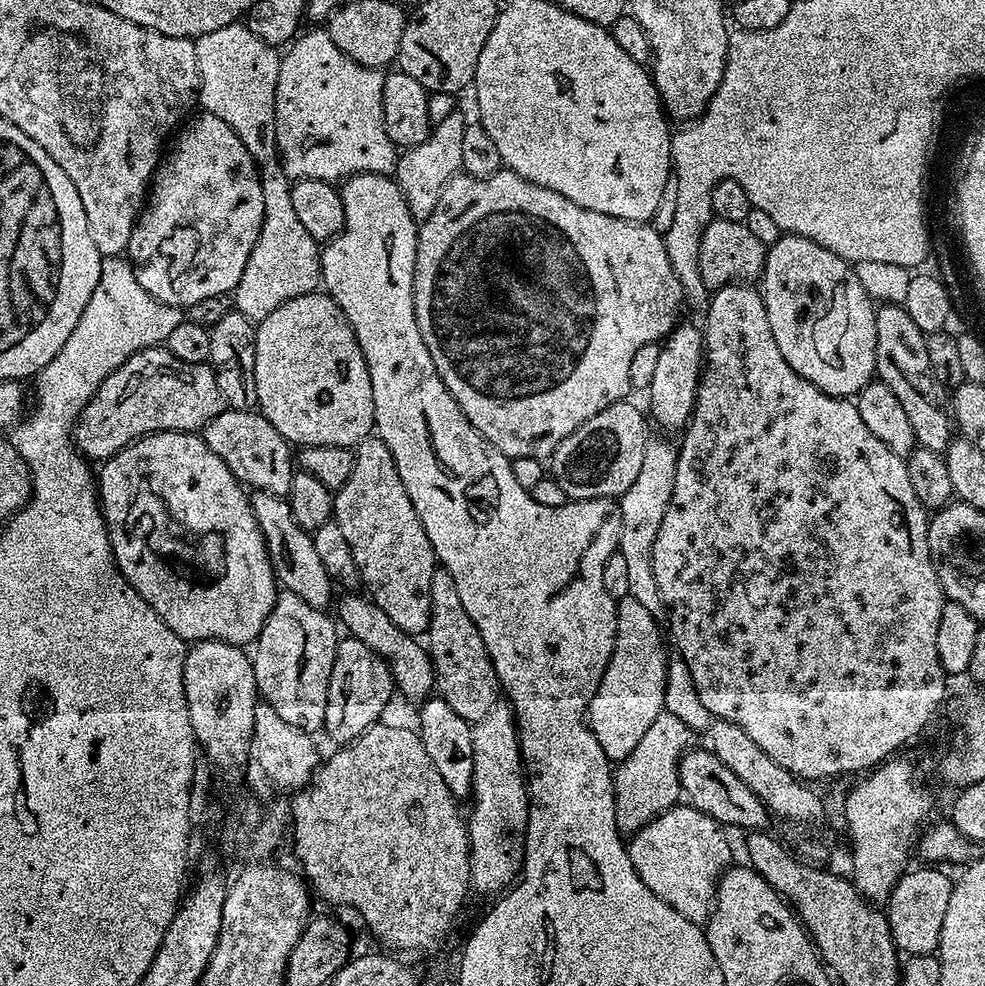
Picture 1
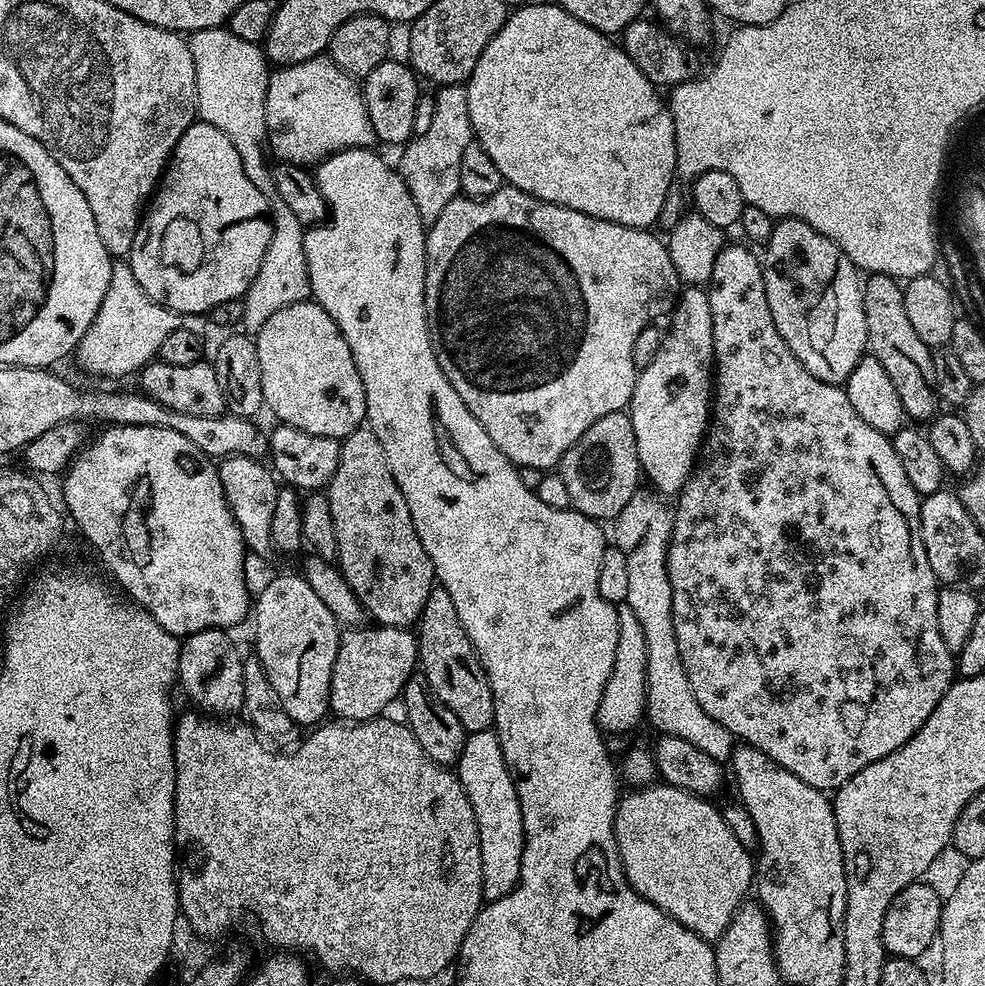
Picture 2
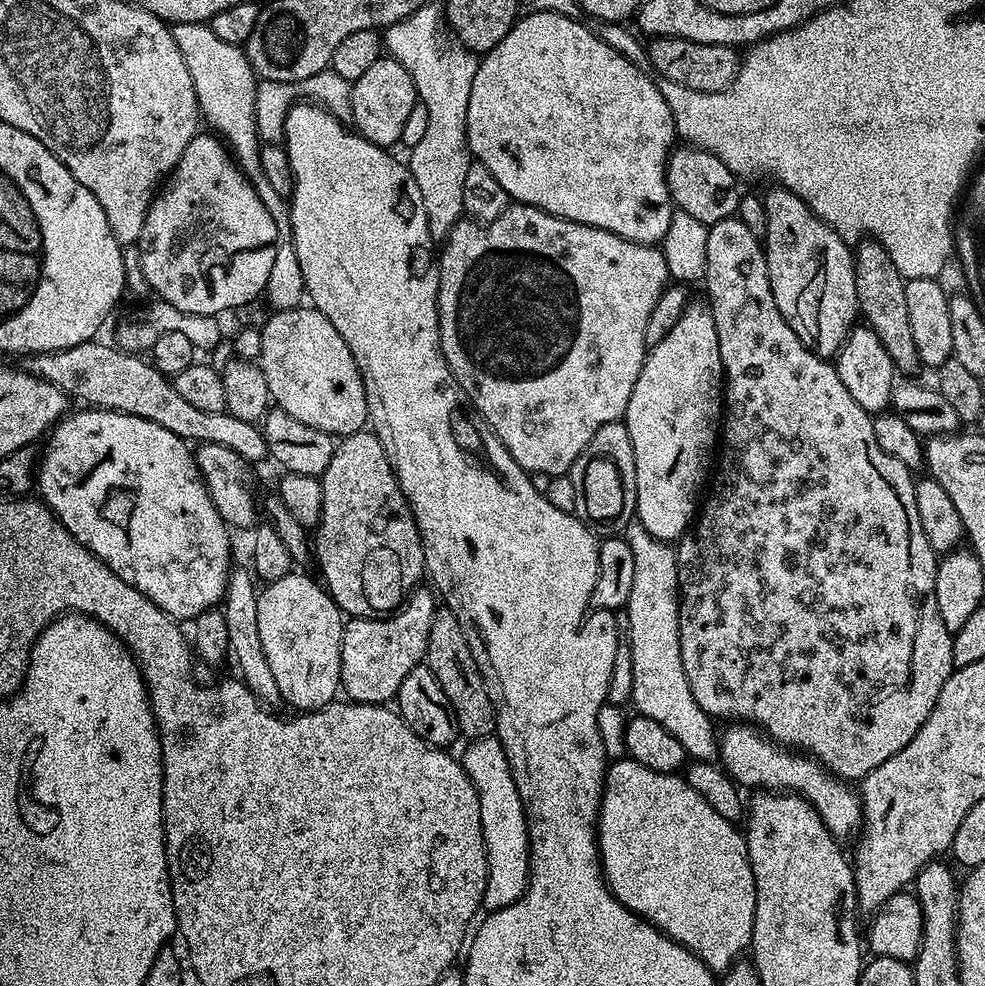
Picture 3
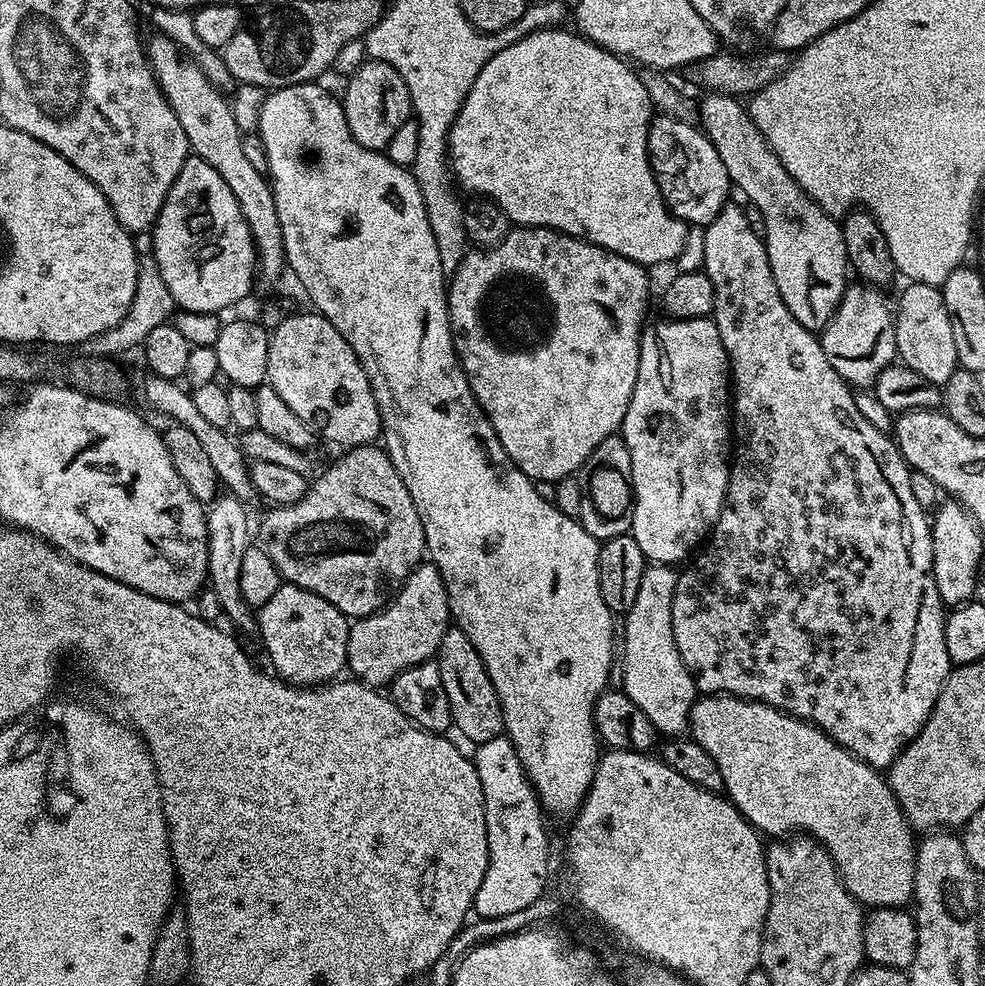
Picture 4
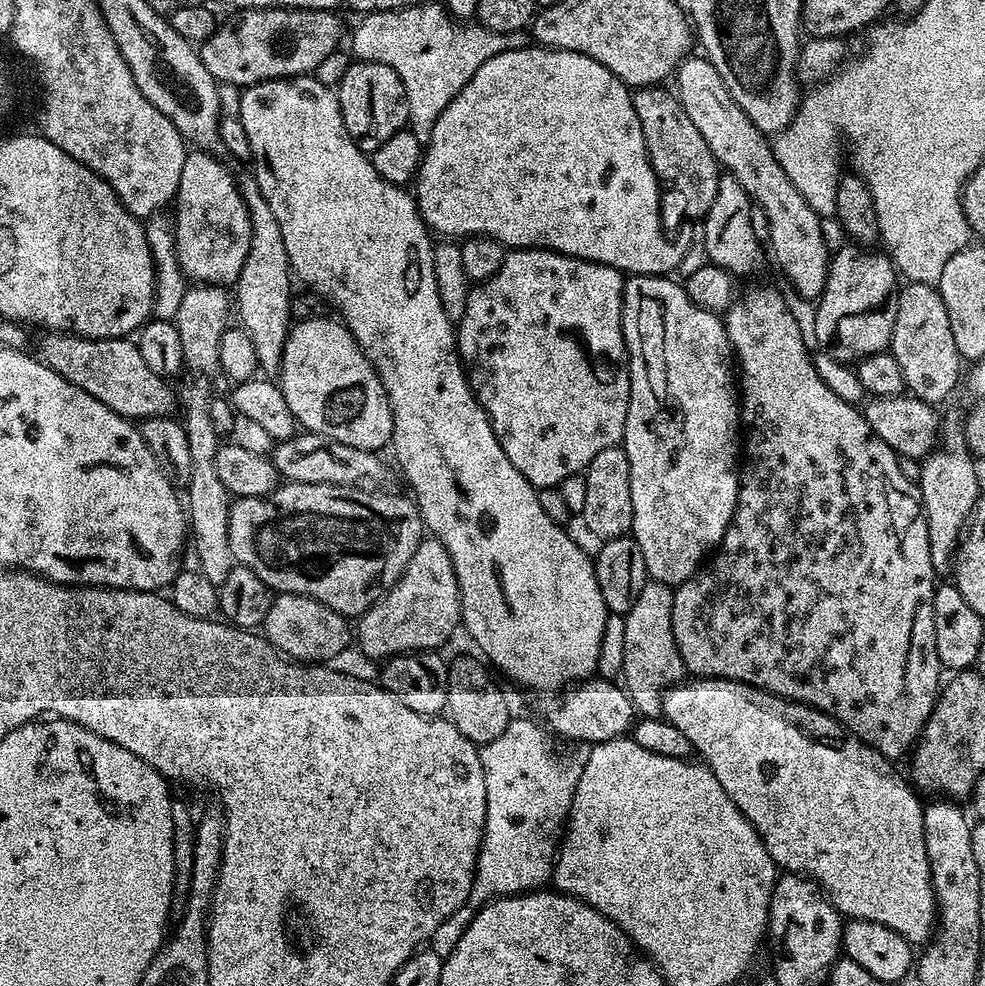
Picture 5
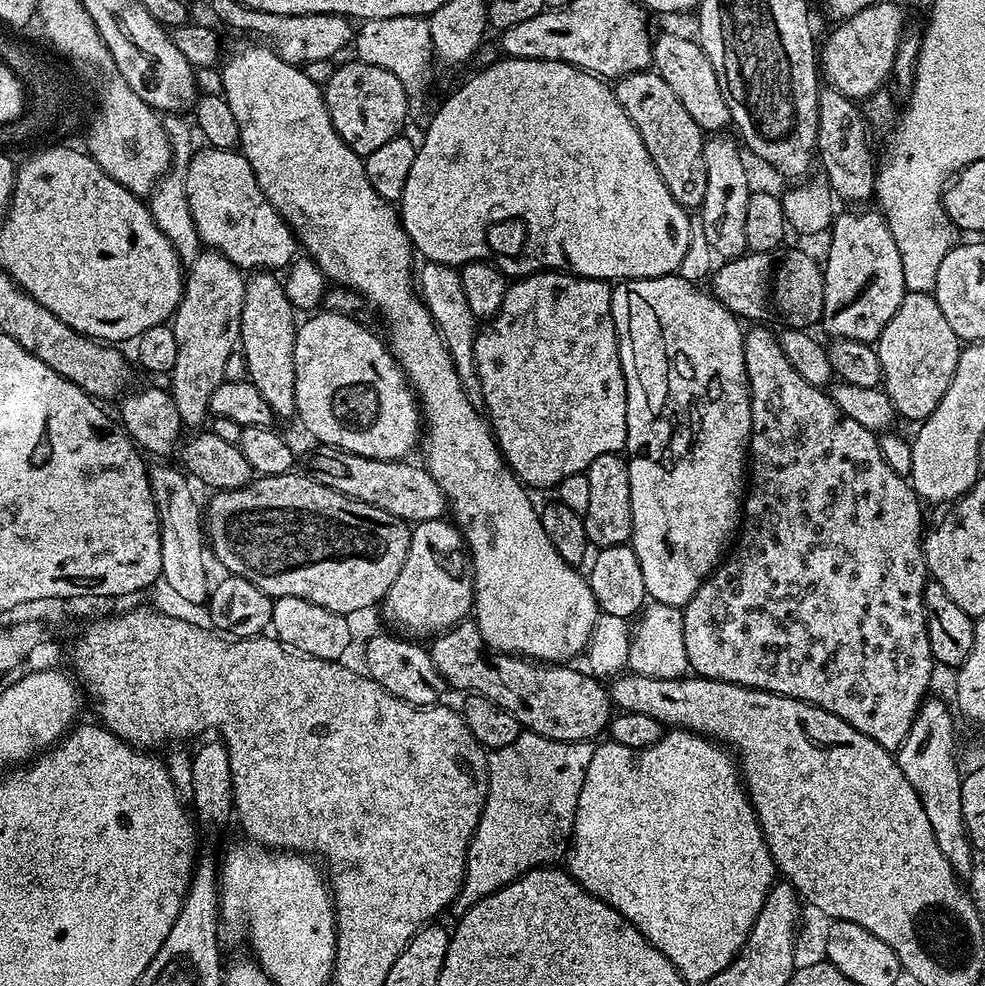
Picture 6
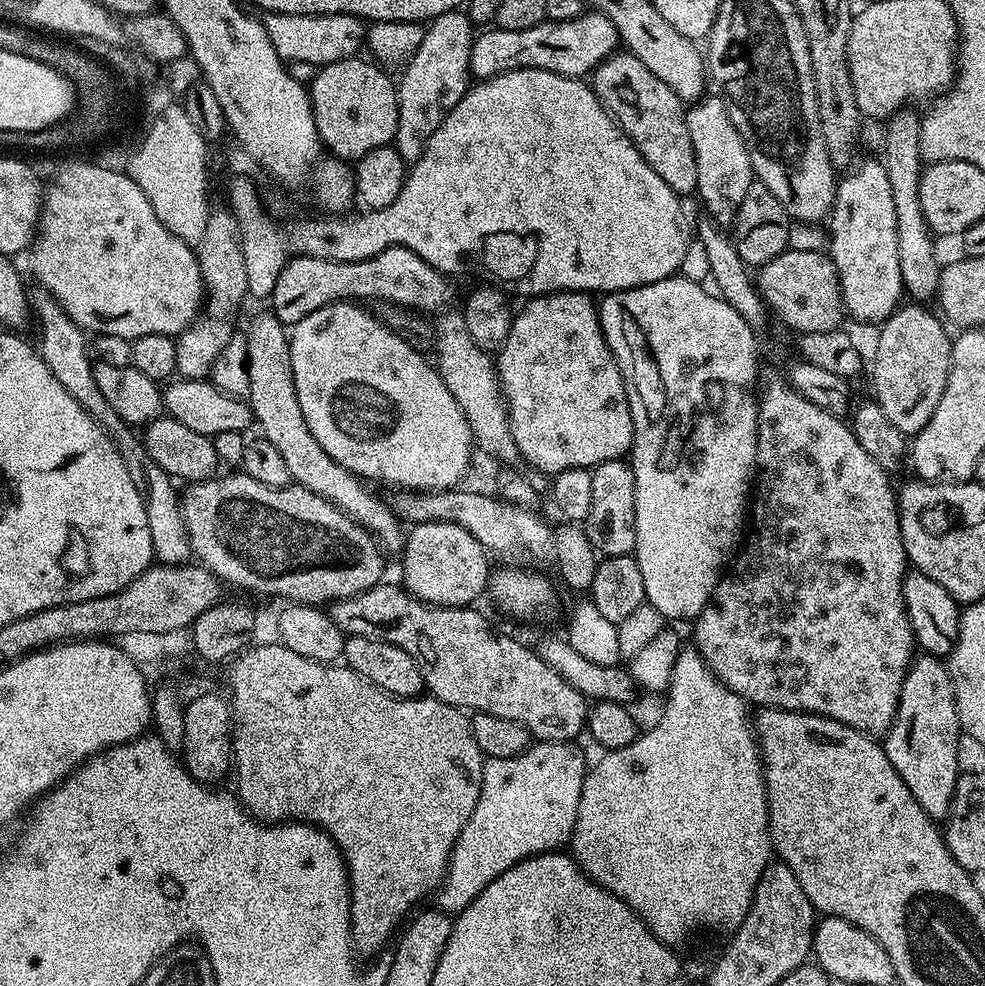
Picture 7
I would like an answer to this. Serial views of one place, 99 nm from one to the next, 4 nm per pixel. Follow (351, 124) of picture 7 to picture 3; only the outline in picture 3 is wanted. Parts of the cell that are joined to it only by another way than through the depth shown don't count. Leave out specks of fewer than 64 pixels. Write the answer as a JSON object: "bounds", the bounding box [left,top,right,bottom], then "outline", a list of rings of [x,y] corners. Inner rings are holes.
{"bounds":[350,54,418,149],"outline":[[[384,54],[368,67],[366,74],[362,74],[362,78],[351,81],[351,86],[352,115],[350,120],[355,131],[359,132],[362,138],[374,142],[379,148],[391,149],[392,144],[399,145],[402,130],[406,126],[406,118],[418,102],[416,87],[410,74],[402,70],[397,60]]]}

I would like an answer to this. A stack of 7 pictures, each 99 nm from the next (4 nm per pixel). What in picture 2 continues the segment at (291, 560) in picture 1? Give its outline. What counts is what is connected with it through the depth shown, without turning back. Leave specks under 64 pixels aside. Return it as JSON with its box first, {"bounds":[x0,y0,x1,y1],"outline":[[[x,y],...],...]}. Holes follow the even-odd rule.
{"bounds":[218,456,278,556],"outline":[[[226,456],[219,461],[218,471],[226,502],[242,530],[244,547],[256,556],[268,556],[274,552],[270,521],[274,518],[274,502],[278,491],[278,480],[267,463],[254,456]]]}

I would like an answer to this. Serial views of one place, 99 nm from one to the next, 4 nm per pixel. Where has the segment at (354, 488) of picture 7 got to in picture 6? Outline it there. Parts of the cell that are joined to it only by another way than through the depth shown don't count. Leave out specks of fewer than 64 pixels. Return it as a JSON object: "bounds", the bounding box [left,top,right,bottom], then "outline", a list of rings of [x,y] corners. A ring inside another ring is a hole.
{"bounds":[239,270,297,417],"outline":[[[256,270],[247,277],[242,302],[239,351],[243,353],[247,379],[258,386],[270,406],[273,417],[296,416],[296,379],[294,378],[294,342],[297,313],[284,289],[281,277],[272,270]]]}

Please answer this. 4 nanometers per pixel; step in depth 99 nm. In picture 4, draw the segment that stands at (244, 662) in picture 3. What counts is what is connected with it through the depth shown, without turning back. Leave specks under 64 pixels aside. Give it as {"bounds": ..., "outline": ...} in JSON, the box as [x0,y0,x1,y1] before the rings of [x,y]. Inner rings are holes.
{"bounds":[207,494,254,628],"outline":[[[231,494],[217,495],[207,505],[208,517],[208,574],[207,583],[218,594],[221,613],[232,624],[240,628],[253,627],[254,612],[242,598],[242,585],[238,578],[242,578],[242,554],[250,547],[248,540],[248,512],[249,509],[240,499]]]}

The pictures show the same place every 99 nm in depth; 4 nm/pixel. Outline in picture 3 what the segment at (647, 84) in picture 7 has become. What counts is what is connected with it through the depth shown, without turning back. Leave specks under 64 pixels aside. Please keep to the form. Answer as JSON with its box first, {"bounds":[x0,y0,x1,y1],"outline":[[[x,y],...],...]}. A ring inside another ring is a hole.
{"bounds":[664,147,741,226],"outline":[[[673,147],[668,154],[668,163],[664,165],[664,177],[673,205],[679,211],[698,218],[698,222],[711,226],[733,219],[741,211],[740,192],[736,189],[738,177],[718,157],[701,148]]]}

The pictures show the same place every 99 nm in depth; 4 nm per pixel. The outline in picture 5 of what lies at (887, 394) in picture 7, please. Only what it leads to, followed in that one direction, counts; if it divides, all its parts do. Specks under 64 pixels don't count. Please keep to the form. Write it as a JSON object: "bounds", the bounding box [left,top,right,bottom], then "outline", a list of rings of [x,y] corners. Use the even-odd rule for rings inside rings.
{"bounds":[890,282,962,406],"outline":[[[908,282],[899,289],[898,314],[894,318],[890,351],[902,370],[905,389],[930,405],[940,406],[955,390],[956,383],[959,380],[961,383],[962,361],[958,346],[954,346],[954,334],[950,331],[950,314],[946,314],[939,287]]]}

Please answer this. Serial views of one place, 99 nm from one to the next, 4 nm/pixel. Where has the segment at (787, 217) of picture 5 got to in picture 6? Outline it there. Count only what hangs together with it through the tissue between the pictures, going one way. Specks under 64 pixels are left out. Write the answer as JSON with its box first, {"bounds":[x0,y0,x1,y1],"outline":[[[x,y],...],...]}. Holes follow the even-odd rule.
{"bounds":[652,35,732,134],"outline":[[[657,35],[652,45],[652,62],[656,73],[666,82],[666,86],[670,86],[670,90],[674,90],[678,102],[686,106],[690,118],[694,118],[705,133],[720,134],[727,129],[724,127],[732,124],[726,98],[718,86],[718,74],[714,74],[710,58],[706,58],[703,48],[695,39]]]}

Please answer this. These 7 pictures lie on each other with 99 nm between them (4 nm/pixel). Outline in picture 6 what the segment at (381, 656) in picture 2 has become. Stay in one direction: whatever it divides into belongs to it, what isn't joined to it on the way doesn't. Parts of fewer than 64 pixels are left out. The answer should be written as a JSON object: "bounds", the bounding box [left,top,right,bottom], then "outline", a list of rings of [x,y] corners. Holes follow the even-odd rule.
{"bounds":[382,519,474,638],"outline":[[[447,519],[427,520],[412,528],[410,550],[406,554],[406,562],[402,562],[402,570],[398,570],[398,578],[394,578],[394,586],[384,596],[382,609],[384,620],[389,629],[403,634],[408,638],[435,638],[442,632],[447,632],[455,624],[461,624],[469,619],[474,608],[474,593],[472,590],[472,562],[468,555],[468,545],[455,523]]]}

